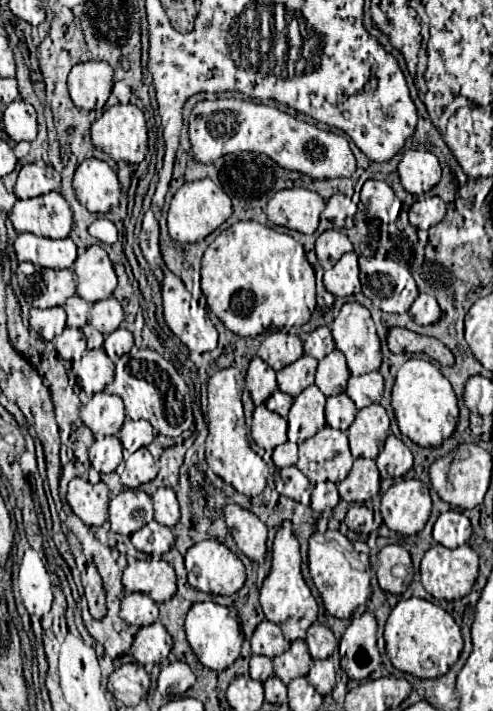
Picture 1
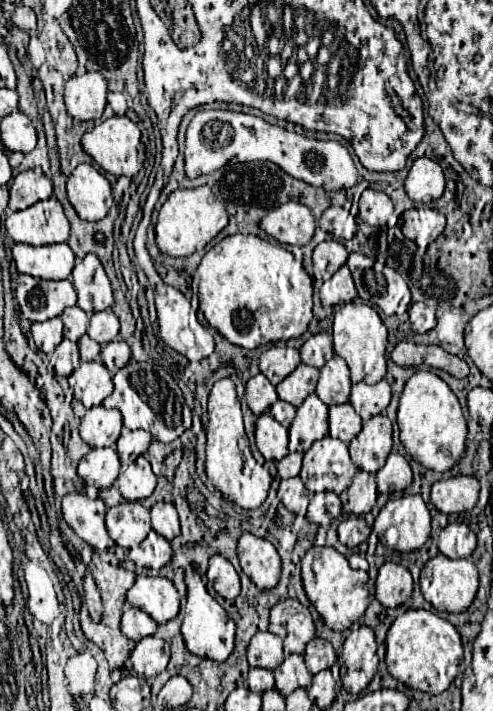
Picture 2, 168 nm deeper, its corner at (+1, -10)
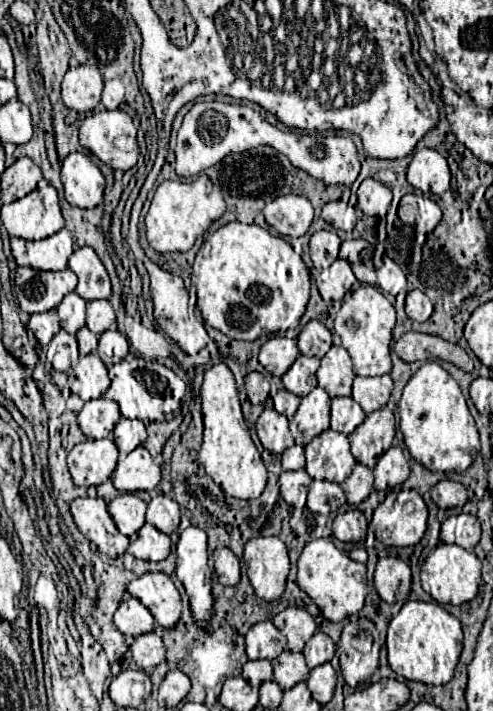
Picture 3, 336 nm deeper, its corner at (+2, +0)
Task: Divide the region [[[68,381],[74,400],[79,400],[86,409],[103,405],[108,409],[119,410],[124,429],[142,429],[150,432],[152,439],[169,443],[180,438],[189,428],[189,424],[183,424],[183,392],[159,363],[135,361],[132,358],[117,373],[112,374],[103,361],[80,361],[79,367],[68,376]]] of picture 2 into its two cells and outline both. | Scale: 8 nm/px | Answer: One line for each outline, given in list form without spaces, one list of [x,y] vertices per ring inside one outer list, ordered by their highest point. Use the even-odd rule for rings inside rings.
[[[130,359],[128,364],[112,375],[113,393],[103,400],[103,407],[119,410],[122,414],[123,428],[128,430],[145,430],[150,432],[152,439],[159,442],[174,442],[188,428],[183,424],[183,392],[177,382],[159,363],[135,361]]]
[[[80,361],[79,367],[68,376],[74,400],[79,400],[86,409],[102,406],[103,400],[113,393],[112,375],[103,361]]]

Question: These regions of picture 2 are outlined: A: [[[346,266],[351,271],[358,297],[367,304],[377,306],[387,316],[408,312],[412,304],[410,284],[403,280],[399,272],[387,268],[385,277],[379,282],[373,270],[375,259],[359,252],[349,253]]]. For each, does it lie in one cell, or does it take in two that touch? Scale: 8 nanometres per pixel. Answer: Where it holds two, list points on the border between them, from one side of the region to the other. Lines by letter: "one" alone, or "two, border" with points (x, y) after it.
A: one

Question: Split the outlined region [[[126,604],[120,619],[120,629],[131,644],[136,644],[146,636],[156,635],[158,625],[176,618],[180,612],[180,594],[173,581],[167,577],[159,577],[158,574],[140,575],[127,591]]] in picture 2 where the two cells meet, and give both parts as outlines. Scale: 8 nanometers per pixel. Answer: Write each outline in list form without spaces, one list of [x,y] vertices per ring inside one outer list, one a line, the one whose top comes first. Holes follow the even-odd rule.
[[[158,574],[136,577],[133,587],[127,591],[126,604],[139,608],[151,616],[155,623],[174,620],[180,612],[180,594],[171,579]]]
[[[127,605],[122,611],[120,629],[122,634],[131,641],[131,644],[136,644],[146,636],[156,635],[158,624],[143,610]]]

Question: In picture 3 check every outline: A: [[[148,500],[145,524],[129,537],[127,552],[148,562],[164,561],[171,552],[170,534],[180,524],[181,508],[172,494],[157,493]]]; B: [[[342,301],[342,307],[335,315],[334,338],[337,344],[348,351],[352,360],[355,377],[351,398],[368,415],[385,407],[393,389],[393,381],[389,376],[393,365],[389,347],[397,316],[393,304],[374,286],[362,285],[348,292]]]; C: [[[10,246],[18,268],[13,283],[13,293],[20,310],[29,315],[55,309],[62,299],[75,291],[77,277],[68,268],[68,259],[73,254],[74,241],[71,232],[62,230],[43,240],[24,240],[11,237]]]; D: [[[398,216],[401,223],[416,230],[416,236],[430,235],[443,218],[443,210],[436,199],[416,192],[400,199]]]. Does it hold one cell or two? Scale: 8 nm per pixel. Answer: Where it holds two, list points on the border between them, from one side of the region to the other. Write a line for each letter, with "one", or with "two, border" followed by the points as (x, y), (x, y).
A: two, border (145, 523), (149, 522), (169, 535)
B: two, border (388, 374), (384, 373), (373, 376), (355, 375)
C: two, border (18, 267), (26, 265), (43, 270), (60, 270), (67, 267)
D: one

